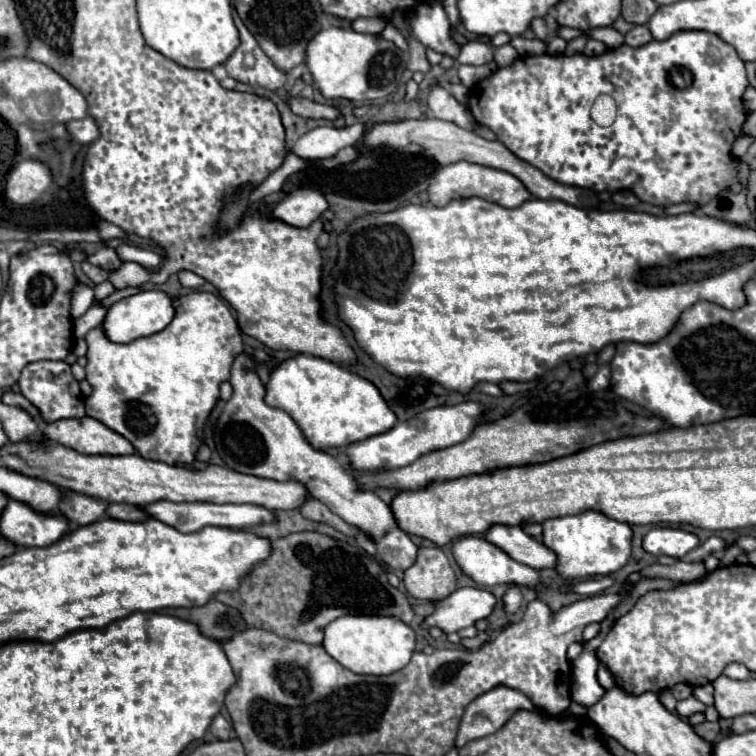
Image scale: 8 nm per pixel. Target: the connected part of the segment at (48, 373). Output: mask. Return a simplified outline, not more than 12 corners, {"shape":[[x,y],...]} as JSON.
{"shape":[[66,362],[24,366],[20,392],[44,422],[84,418]]}

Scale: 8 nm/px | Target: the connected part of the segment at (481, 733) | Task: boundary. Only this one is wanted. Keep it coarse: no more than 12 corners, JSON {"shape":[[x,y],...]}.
{"shape":[[496,686],[468,704],[456,748],[494,734],[518,710],[526,694]]}

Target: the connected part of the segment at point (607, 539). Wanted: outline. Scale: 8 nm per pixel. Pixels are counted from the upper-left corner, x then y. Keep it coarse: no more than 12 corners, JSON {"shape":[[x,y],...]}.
{"shape":[[588,510],[542,524],[566,578],[612,574],[630,558],[628,524]]}

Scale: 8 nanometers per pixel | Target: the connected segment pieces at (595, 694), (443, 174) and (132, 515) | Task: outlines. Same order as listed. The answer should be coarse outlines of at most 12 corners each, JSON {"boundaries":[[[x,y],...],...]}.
{"boundaries":[[[608,622],[572,662],[570,698],[590,708],[600,698],[596,648],[612,628]],[[470,162],[442,166],[428,186],[438,208],[480,198],[516,208],[532,198],[516,176]],[[110,504],[106,514],[114,520],[144,520],[134,504]]]}

